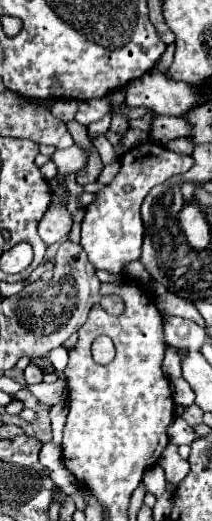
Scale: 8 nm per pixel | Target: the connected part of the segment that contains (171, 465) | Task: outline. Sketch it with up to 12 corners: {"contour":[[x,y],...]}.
{"contour":[[169,443],[159,459],[169,483],[179,485],[189,473],[177,445]]}

